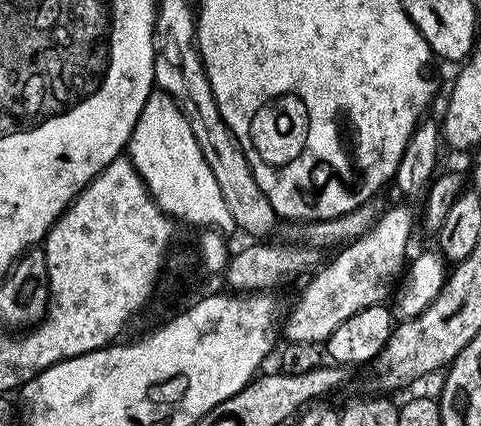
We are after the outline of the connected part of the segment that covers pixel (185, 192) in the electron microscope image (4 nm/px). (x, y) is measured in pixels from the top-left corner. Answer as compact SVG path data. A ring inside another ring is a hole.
M165 91L150 92L134 132L130 134L128 157L164 214L201 229L219 233L235 230L232 212L220 194L220 185L216 185L216 177L212 177L212 169L208 169L200 145L196 145L196 137L192 137L192 125L188 125L176 101Z

